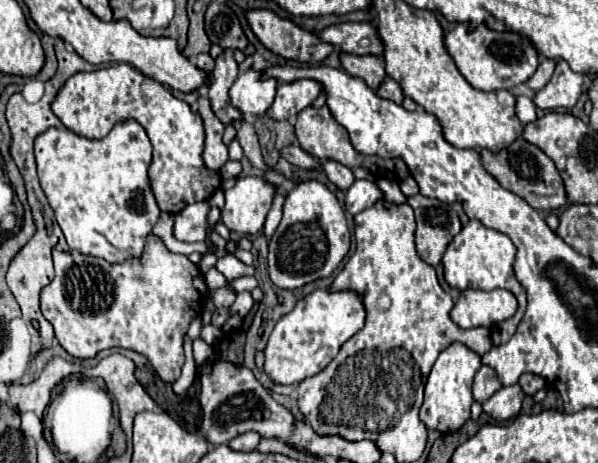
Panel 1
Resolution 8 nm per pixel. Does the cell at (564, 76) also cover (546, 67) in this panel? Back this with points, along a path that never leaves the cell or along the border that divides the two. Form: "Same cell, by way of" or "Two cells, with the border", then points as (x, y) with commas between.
Two cells, with the border (533, 93), (536, 93), (537, 91), (543, 89), (543, 87), (547, 85), (547, 83), (551, 80), (551, 77), (555, 72), (556, 60)

